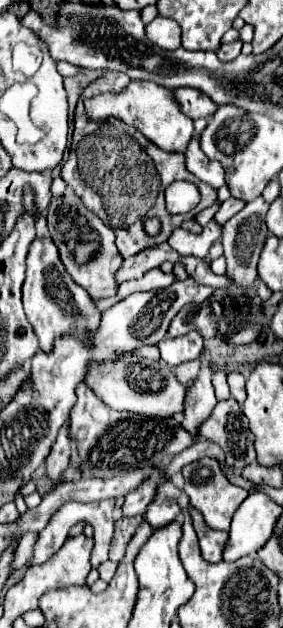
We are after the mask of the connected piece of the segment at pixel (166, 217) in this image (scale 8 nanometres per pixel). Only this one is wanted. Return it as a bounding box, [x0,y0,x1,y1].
[62,72,216,258]

